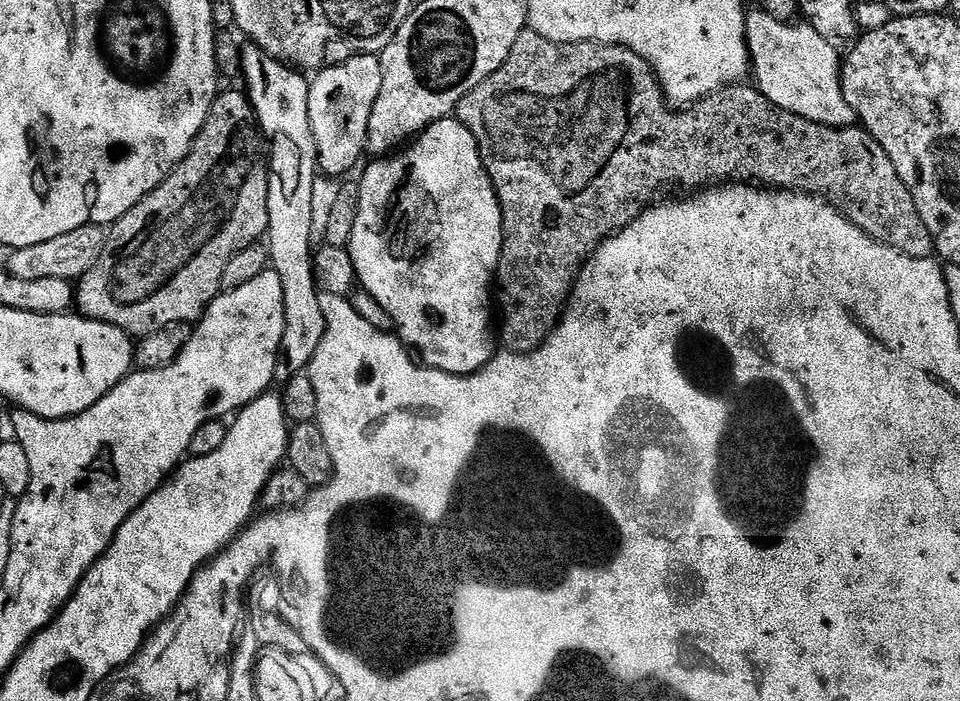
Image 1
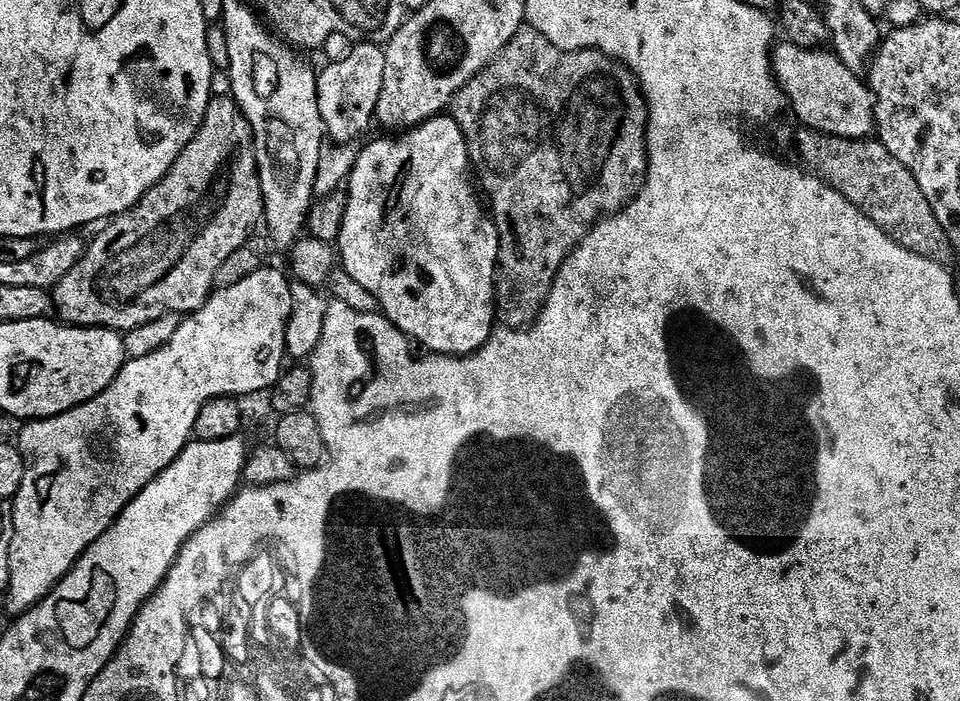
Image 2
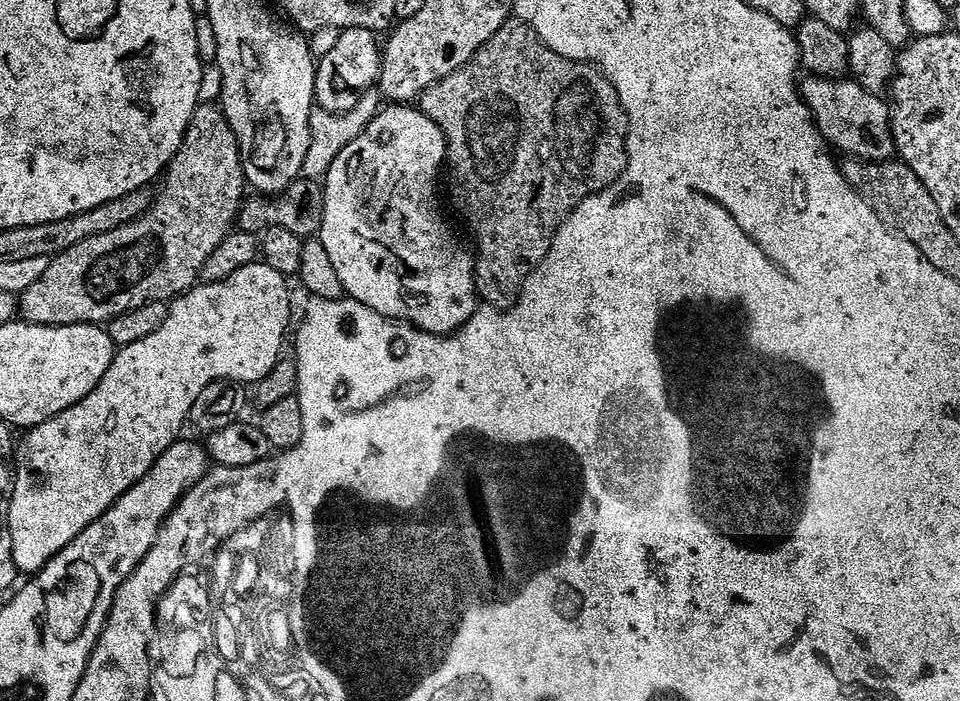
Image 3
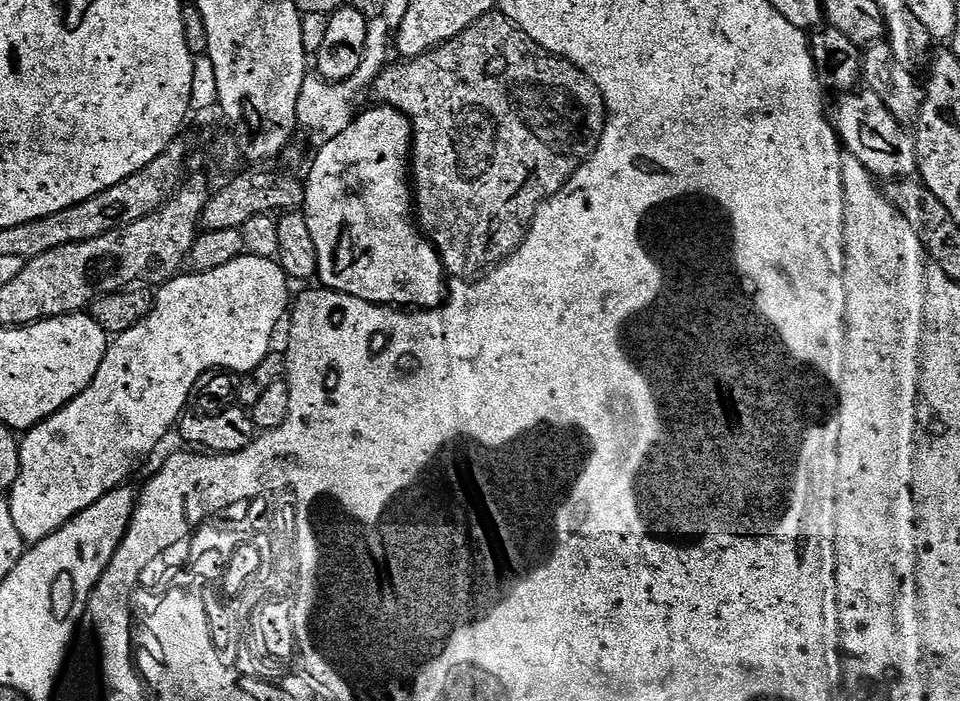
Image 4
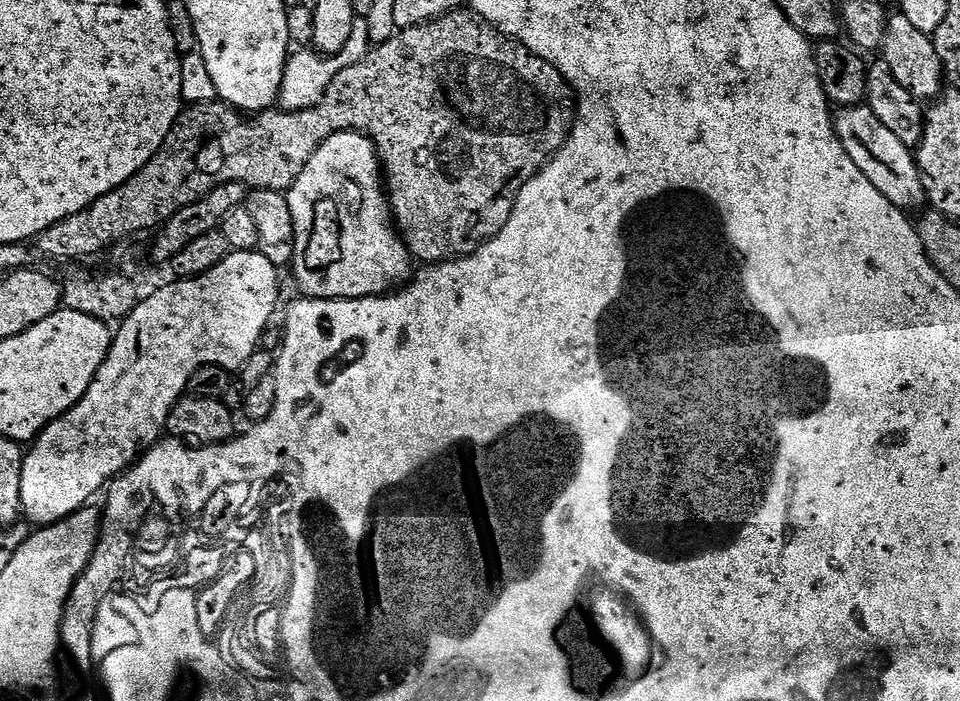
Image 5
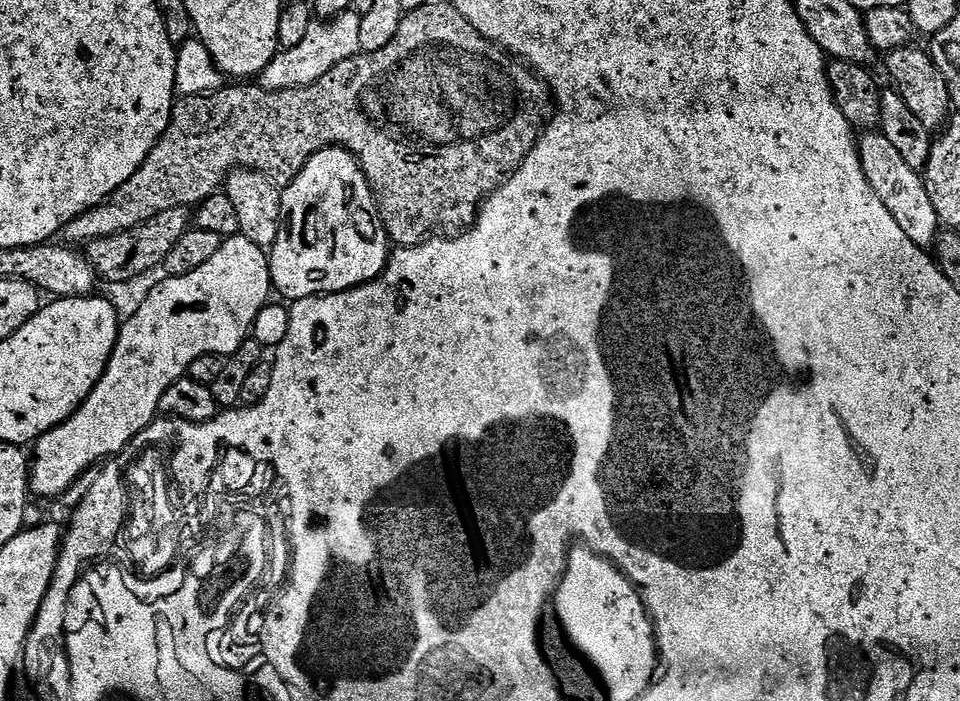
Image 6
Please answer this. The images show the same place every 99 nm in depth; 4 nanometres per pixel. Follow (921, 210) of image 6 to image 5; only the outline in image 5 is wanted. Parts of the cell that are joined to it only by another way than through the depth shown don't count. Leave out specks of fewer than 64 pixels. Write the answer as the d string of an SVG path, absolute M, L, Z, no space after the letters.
M856 102L851 106L844 106L841 112L834 116L836 137L842 142L846 154L850 154L850 162L870 178L874 190L878 190L895 208L911 210L923 209L926 204L924 187L920 181L920 167L916 165L913 149L907 148L888 127L882 126L882 121L875 116L863 103Z

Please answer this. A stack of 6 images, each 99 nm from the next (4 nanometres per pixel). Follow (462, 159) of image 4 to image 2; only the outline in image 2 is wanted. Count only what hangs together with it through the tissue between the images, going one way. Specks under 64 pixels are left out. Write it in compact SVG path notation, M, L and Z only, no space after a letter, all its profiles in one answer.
M524 26L509 44L501 47L500 53L473 80L466 82L466 86L462 86L462 90L453 96L450 115L458 122L468 143L470 168L478 181L479 191L483 195L484 192L488 195L489 205L487 204L487 207L490 209L490 215L496 224L500 239L500 253L496 263L495 319L505 328L526 328L536 319L536 313L544 304L544 299L552 289L552 282L568 253L580 243L580 239L592 229L597 220L619 212L636 195L644 173L648 170L646 149L648 103L644 100L644 93L641 92L640 84L635 76L619 61L611 60L595 48L563 52L561 48L551 44L541 32L537 32L531 26Z

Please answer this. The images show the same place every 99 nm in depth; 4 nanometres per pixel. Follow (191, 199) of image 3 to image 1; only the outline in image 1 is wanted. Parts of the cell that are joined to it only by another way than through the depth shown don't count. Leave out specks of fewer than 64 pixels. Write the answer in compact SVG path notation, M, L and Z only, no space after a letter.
M221 91L212 108L208 112L208 120L202 126L202 130L192 143L192 151L186 159L177 166L165 180L155 188L138 206L131 208L127 214L115 224L111 225L104 241L104 249L98 258L98 262L81 276L74 288L74 304L79 315L87 316L90 320L97 320L103 324L114 326L118 330L128 333L133 338L143 338L154 334L158 330L166 330L166 326L175 324L195 325L203 320L204 311L214 302L214 298L222 291L222 273L230 258L238 254L238 250L246 250L246 246L257 243L268 231L268 174L270 171L270 160L266 155L266 144L261 133L257 131L256 112L252 109L252 103L248 101L247 95L240 92Z

